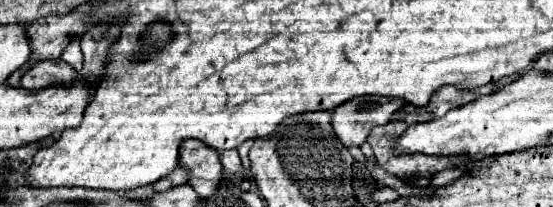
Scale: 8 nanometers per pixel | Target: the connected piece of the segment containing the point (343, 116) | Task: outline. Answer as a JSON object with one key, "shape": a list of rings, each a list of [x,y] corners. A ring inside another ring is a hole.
{"shape":[[[358,97],[342,103],[332,111],[332,127],[338,139],[346,147],[360,147],[370,129],[384,125],[392,119],[396,111],[406,105],[404,99],[384,99],[384,97]]]}

